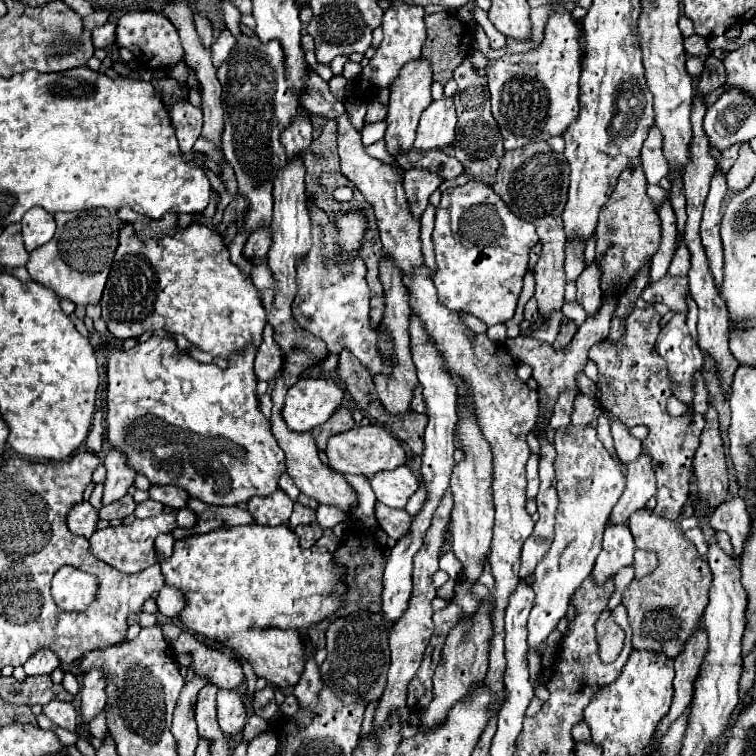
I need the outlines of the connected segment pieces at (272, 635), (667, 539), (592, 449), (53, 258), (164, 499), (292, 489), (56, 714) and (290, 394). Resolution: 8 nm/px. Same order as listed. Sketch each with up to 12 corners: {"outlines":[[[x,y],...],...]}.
{"outlines":[[[285,525],[221,527],[159,559],[179,615],[277,687],[345,587]],[[631,515],[653,573],[623,595],[633,649],[675,659],[713,579],[679,521]],[[593,427],[555,433],[559,507],[535,567],[529,653],[601,551],[625,465]],[[115,209],[55,213],[31,251],[35,283],[99,303],[117,249]],[[165,485],[149,489],[153,501],[181,509],[189,501],[187,491]],[[287,473],[281,477],[279,487],[293,501],[297,501],[301,491],[289,479]],[[51,701],[43,707],[45,717],[61,729],[77,731],[73,703]],[[299,379],[289,387],[283,421],[305,433],[341,405],[331,379]]]}

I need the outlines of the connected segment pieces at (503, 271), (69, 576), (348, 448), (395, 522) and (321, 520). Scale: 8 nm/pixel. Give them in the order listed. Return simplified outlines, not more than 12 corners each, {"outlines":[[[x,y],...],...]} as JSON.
{"outlines":[[[491,185],[445,189],[439,303],[513,317],[539,241]],[[61,567],[51,595],[63,611],[83,611],[96,576]],[[385,427],[333,435],[325,453],[341,475],[371,477],[405,463]],[[375,503],[375,519],[391,539],[405,535],[411,515]],[[319,505],[317,525],[323,531],[349,517],[333,507]]]}

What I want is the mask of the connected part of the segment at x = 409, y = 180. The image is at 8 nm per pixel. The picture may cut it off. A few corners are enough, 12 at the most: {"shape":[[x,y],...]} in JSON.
{"shape":[[411,169],[403,189],[413,217],[427,209],[429,195],[441,185],[435,173]]}

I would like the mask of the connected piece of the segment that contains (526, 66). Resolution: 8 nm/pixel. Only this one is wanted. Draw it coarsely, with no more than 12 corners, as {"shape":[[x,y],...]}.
{"shape":[[557,7],[527,53],[487,69],[505,151],[579,115],[581,49]]}

